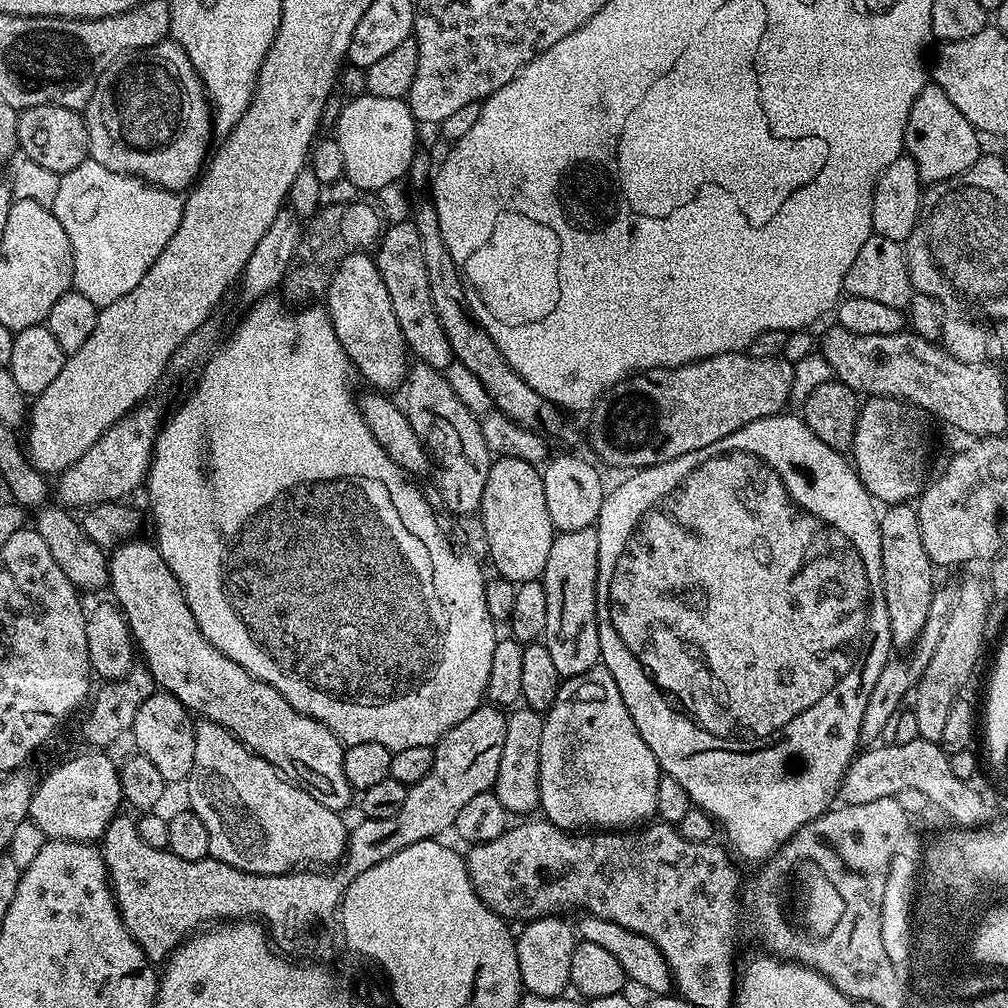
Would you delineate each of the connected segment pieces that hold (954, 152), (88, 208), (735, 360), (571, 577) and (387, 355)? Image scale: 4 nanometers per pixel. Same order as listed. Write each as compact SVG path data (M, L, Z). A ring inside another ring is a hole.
M935 82L925 83L918 98L914 98L914 106L910 106L910 118L906 118L904 135L904 152L917 164L921 181L934 185L974 166L982 155L979 139L981 137L975 126L962 118L962 110L946 98L943 90Z
M89 158L74 170L61 175L58 194L55 195L51 209L58 222L62 222L66 238L70 238L72 283L75 291L90 298L90 302L94 302L99 310L110 306L110 302L118 302L122 294L130 294L130 290L134 290L134 286L142 282L142 274L150 270L166 242L174 238L176 224L182 222L184 200L167 188L144 183L139 176L123 176L114 170L106 170L106 166Z
M723 352L677 368L649 368L646 374L633 374L608 389L592 405L587 417L591 455L601 465L639 470L702 450L702 446L710 446L710 442L718 442L758 418L783 413L791 394L792 369L793 365L783 358L763 360L744 352Z
M595 527L570 530L553 535L550 558L542 583L546 596L546 626L542 642L562 678L586 674L600 659L598 618L596 617L596 583L598 582L598 534Z
M367 251L352 252L337 267L326 291L326 307L328 317L332 320L334 334L338 334L338 342L342 342L342 350L348 355L351 367L356 368L369 380L373 389L385 394L391 388L398 389L405 383L410 367L410 356L404 335L398 326L398 318L394 318L394 306L390 302L390 294L386 294L386 282L382 282L382 274L378 274L375 259Z

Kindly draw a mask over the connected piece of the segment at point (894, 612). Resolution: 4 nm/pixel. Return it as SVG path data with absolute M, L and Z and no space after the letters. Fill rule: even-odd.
M911 503L889 504L879 513L882 542L882 590L890 618L893 649L911 649L919 640L930 614L933 562L922 544L919 514Z

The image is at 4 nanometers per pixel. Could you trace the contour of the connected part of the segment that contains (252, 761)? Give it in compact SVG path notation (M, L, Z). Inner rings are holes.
M201 719L196 724L194 766L190 766L187 788L187 807L206 825L206 835L210 838L209 857L226 862L226 866L269 876L295 872L305 866L332 866L345 859L350 831L349 825L344 825L345 817L322 806L318 798L289 780L270 761L263 760L213 720Z

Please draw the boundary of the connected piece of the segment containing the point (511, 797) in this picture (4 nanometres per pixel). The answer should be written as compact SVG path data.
M527 706L517 707L516 710L516 713L508 716L506 746L502 746L502 762L498 762L498 778L494 791L498 802L502 802L509 814L524 818L532 814L527 812L540 808L540 747L544 716Z

